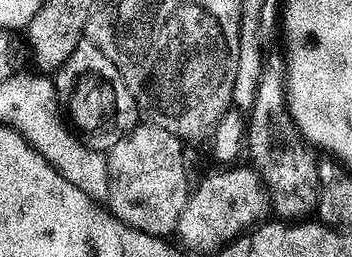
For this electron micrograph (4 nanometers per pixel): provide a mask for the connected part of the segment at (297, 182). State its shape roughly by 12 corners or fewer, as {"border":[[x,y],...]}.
{"border":[[264,57],[247,156],[286,222],[317,206],[317,160],[289,113],[287,60]]}

